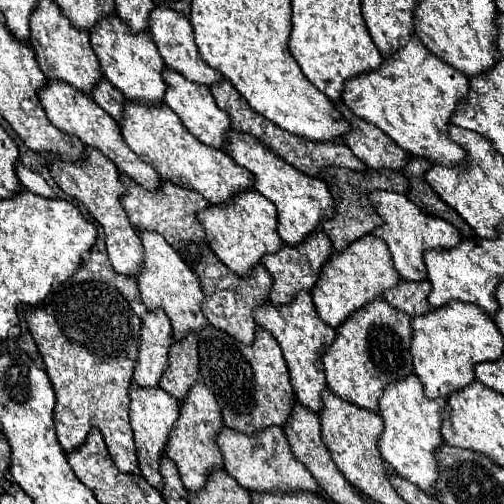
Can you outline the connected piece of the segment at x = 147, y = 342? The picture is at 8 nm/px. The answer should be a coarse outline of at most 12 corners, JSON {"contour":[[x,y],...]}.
{"contour":[[162,310],[142,318],[134,382],[158,386],[172,326]]}

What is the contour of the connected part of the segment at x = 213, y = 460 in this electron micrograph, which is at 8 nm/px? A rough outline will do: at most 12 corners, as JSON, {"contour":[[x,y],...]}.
{"contour":[[196,382],[170,430],[166,454],[188,490],[222,468],[224,426],[214,394]]}

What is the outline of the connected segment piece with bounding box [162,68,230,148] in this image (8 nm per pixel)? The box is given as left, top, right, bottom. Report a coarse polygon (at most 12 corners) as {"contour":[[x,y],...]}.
{"contour":[[164,68],[164,102],[206,146],[222,148],[230,118],[204,84]]}

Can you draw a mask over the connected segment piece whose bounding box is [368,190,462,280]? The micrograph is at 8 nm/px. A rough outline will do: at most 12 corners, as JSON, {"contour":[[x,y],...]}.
{"contour":[[372,190],[404,280],[426,278],[424,250],[462,240],[450,222],[418,210],[404,194]]}

